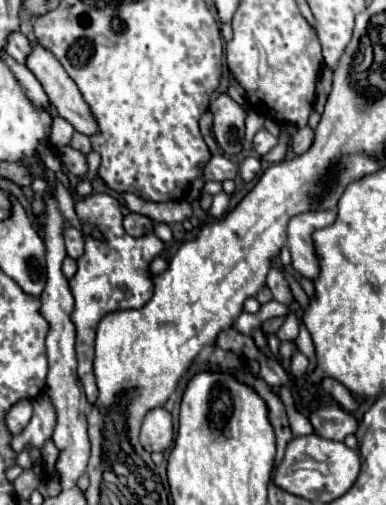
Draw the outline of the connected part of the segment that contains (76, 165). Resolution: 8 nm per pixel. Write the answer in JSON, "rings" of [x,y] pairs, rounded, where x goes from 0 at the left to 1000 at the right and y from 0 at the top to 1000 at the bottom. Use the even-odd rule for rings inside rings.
{"rings":[[[174,287],[174,291],[158,291],[153,299],[158,299],[158,319],[163,319],[168,335],[174,335],[174,339],[184,339],[189,347],[199,347],[199,350],[220,354],[225,339],[231,339],[220,307],[210,307],[210,299],[194,299],[194,295],[184,295],[179,287]]]}

